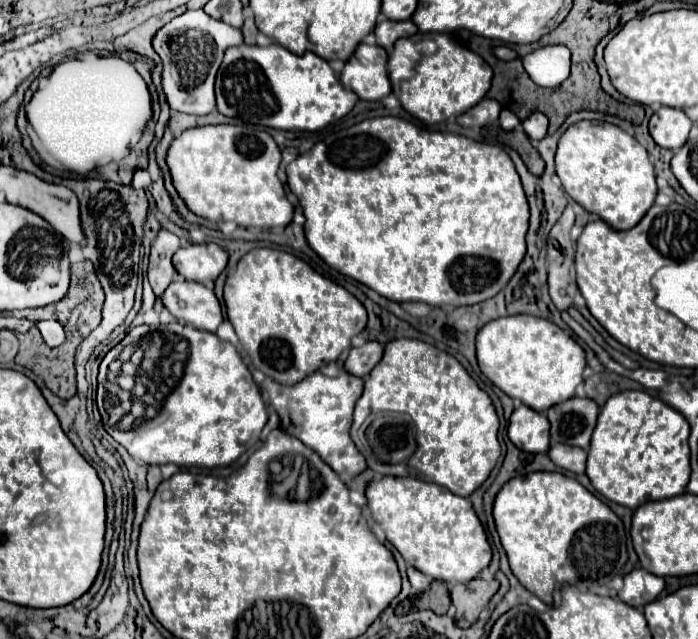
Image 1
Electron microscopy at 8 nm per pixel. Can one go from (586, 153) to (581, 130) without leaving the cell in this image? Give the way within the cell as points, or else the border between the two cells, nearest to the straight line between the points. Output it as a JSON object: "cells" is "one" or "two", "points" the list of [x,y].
{"cells":"one","points":[[580,142]]}

